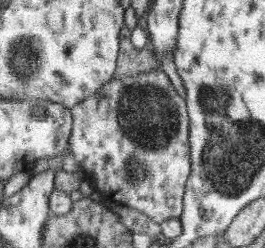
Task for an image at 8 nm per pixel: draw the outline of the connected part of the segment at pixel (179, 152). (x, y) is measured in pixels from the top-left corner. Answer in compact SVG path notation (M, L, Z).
M155 69L152 72L123 77L123 79L114 77L108 84L104 84L101 91L93 94L85 101L81 101L80 104L73 106L71 111L74 122L68 149L73 154L73 157L80 163L81 168L85 172L86 180L92 184L94 191L98 192L102 199L111 197L115 203L142 212L158 225L169 221L171 218L182 217L185 211L184 196L188 191L189 176L192 175L193 171L192 145L189 141L191 121L187 101L179 96L177 89L175 89L173 83L171 83L171 79L167 77L167 73L164 73L161 69Z

